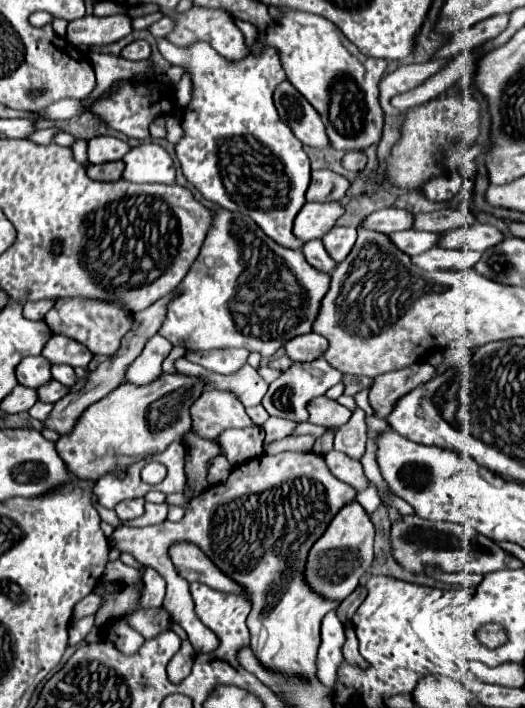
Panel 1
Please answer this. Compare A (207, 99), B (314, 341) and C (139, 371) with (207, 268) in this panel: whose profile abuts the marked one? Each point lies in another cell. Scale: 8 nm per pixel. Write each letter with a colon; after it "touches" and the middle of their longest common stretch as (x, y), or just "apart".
A: touches (261, 228)
B: touches (295, 336)
C: touches (166, 338)

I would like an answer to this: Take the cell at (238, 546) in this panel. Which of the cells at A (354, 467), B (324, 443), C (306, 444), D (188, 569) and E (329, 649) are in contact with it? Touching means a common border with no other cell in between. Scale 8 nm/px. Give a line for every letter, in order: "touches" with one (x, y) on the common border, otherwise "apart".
A: touches (338, 477)
B: touches (317, 453)
C: touches (287, 451)
D: touches (207, 557)
E: touches (321, 642)

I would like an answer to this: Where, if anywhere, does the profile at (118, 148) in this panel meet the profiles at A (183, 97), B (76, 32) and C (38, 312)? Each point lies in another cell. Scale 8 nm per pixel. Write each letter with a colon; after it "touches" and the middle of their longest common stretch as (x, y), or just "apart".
A: apart
B: apart
C: apart

